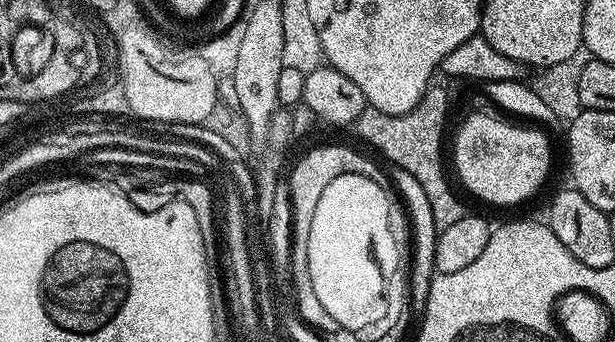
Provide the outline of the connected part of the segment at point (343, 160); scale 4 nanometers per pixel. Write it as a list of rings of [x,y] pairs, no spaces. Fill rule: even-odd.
[[[313,146],[293,166],[293,171],[287,174],[290,190],[293,191],[292,199],[297,198],[297,233],[292,239],[292,253],[287,262],[293,265],[293,278],[291,288],[299,288],[297,294],[315,294],[315,288],[311,288],[311,272],[307,264],[307,240],[311,232],[311,216],[315,216],[315,204],[319,204],[327,184],[331,180],[339,180],[344,174],[365,174],[368,178],[380,179],[381,170],[365,154],[352,150],[349,146]]]

